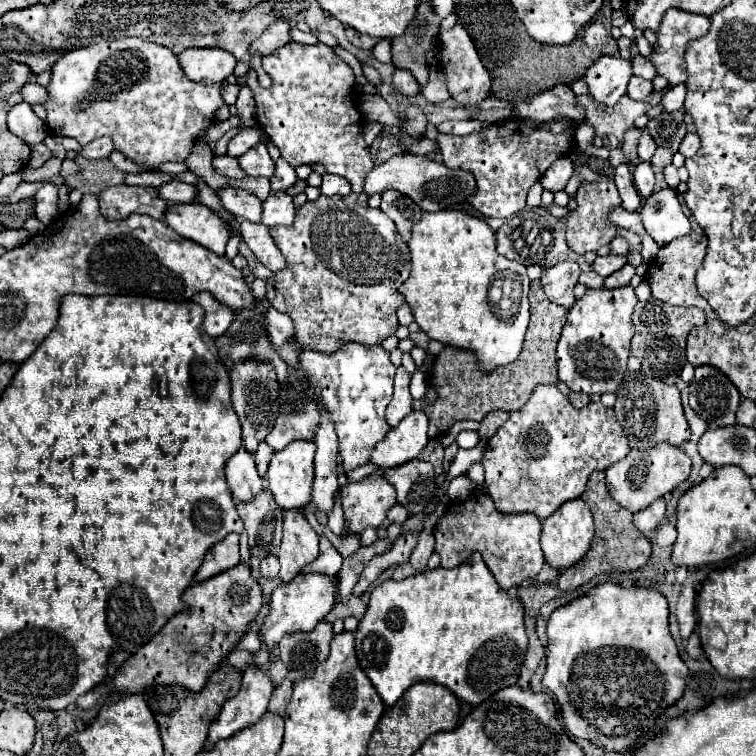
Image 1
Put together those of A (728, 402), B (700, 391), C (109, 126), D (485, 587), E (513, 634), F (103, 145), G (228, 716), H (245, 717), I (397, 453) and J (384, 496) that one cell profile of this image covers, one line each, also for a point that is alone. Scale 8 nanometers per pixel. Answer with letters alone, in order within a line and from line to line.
A B
C
D E
F
G H
I
J

